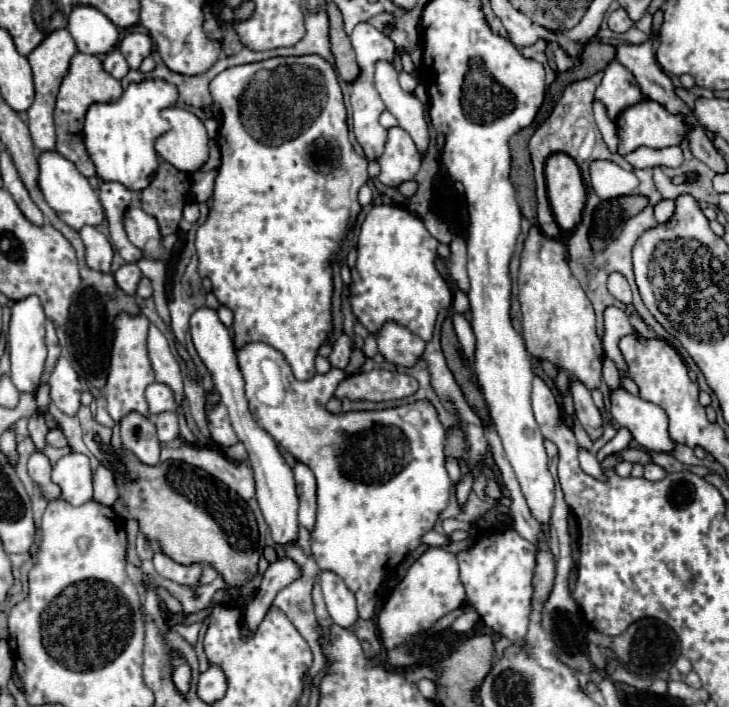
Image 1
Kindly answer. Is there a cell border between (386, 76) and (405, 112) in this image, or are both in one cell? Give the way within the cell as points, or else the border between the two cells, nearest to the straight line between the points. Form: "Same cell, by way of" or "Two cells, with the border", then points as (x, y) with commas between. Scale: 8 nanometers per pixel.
Same cell, by way of (394, 94)

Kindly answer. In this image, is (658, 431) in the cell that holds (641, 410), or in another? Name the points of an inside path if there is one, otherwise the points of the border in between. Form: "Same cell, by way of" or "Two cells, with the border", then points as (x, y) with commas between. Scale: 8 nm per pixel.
Same cell, by way of (649, 424)

